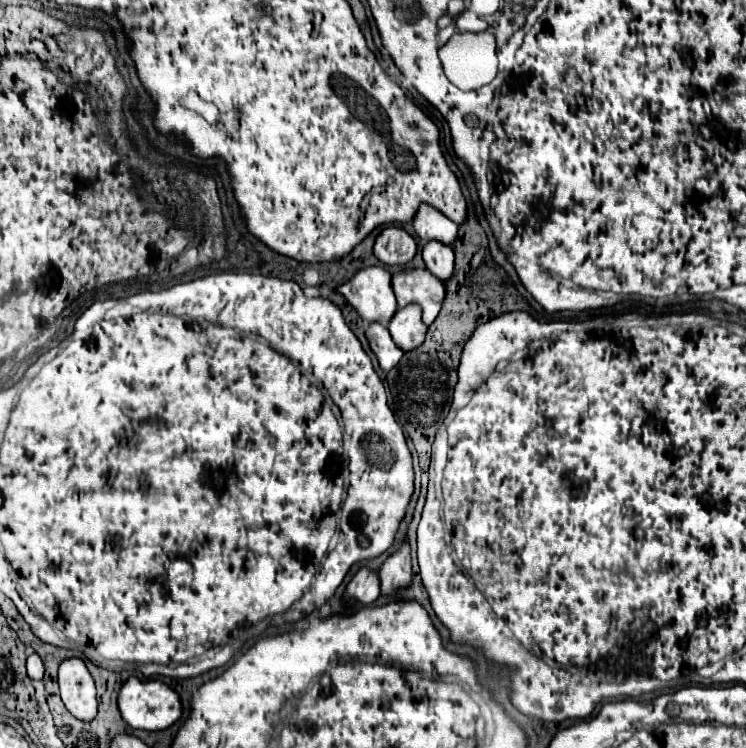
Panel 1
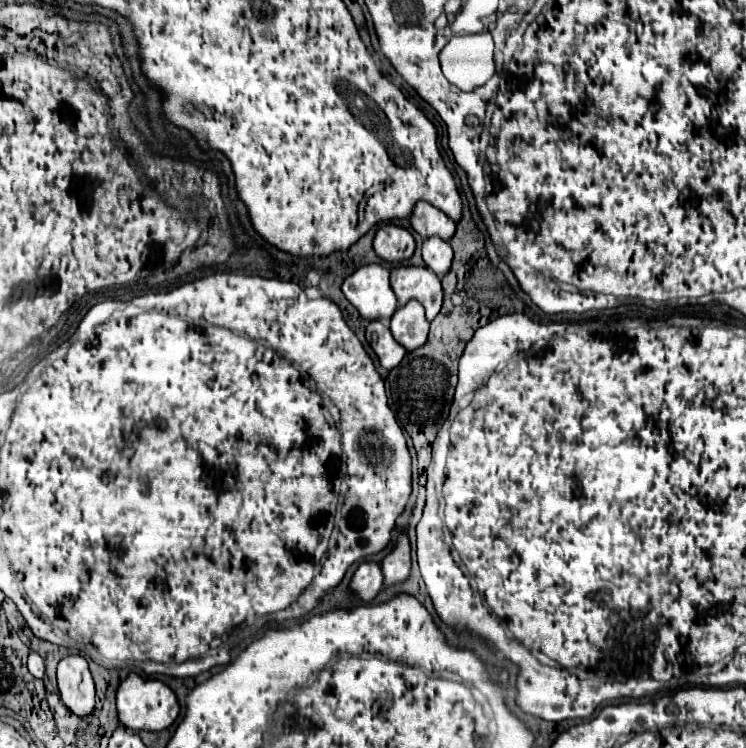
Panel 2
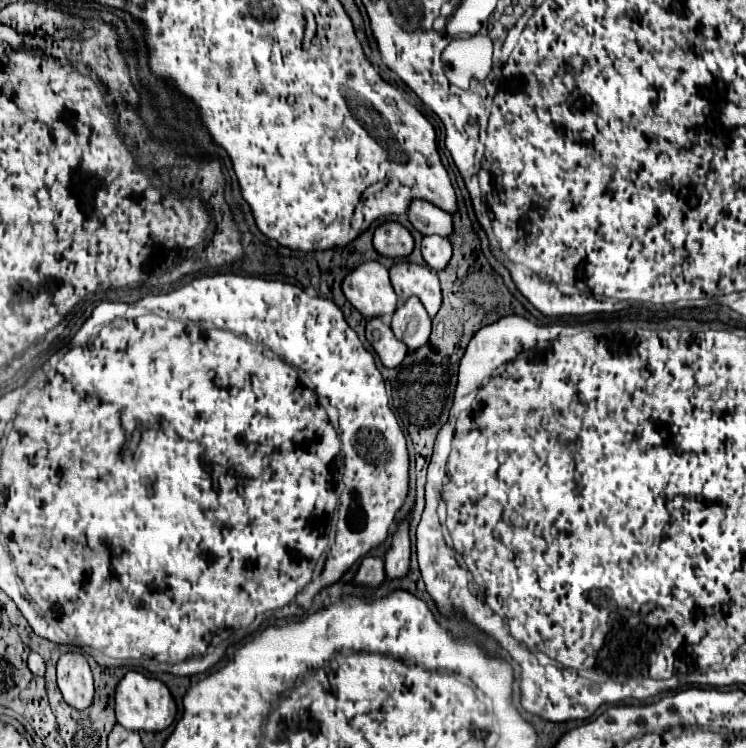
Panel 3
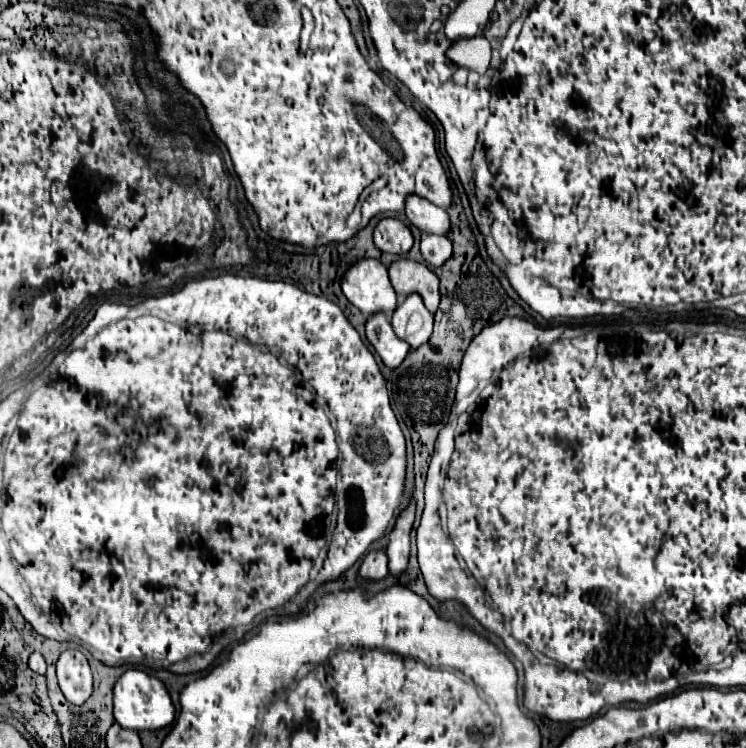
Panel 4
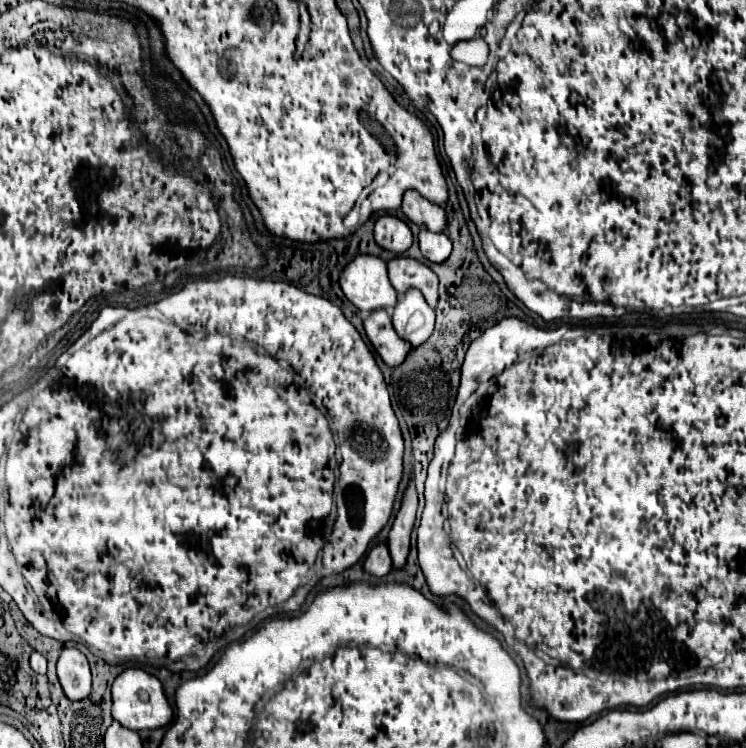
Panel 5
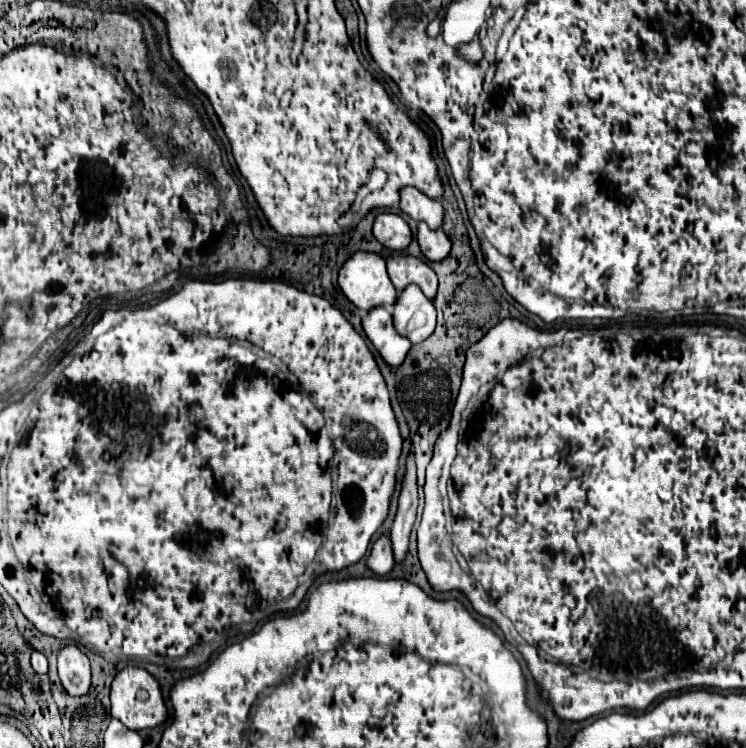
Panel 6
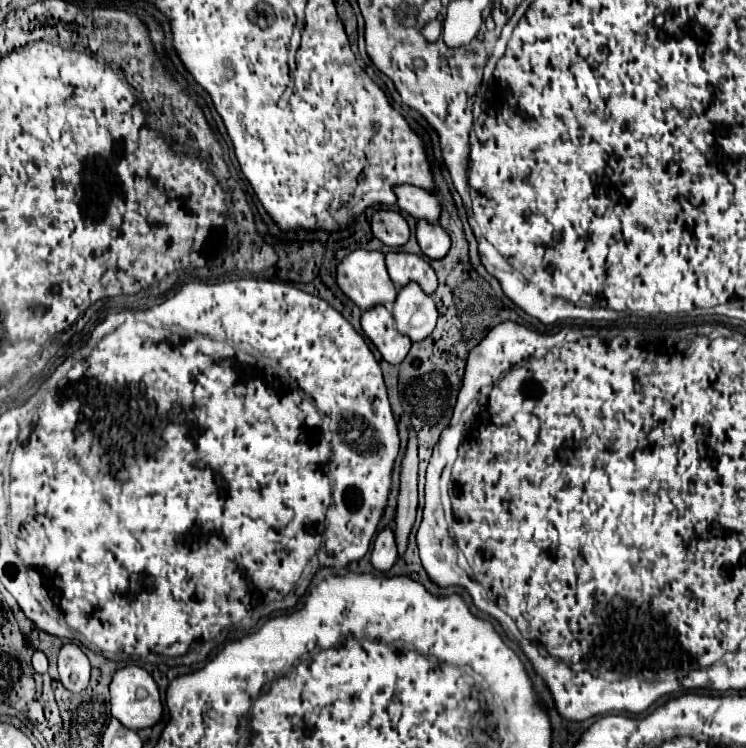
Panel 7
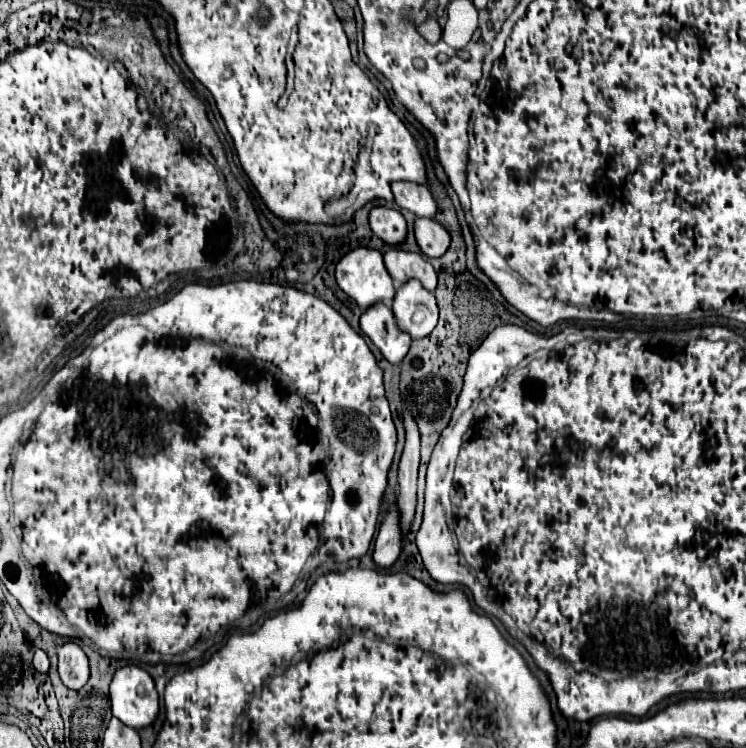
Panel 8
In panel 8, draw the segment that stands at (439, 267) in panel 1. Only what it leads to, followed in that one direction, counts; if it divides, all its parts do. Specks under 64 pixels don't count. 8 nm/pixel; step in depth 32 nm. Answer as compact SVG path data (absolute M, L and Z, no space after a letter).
M418 218L414 224L414 234L420 250L428 258L440 258L450 248L450 234L444 226L440 226L436 220Z

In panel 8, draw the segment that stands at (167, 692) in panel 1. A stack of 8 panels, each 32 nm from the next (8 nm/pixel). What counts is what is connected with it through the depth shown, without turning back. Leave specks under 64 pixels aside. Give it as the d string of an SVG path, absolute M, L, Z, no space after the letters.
M134 664L116 670L110 684L110 704L112 714L136 730L150 726L160 712L152 676Z

